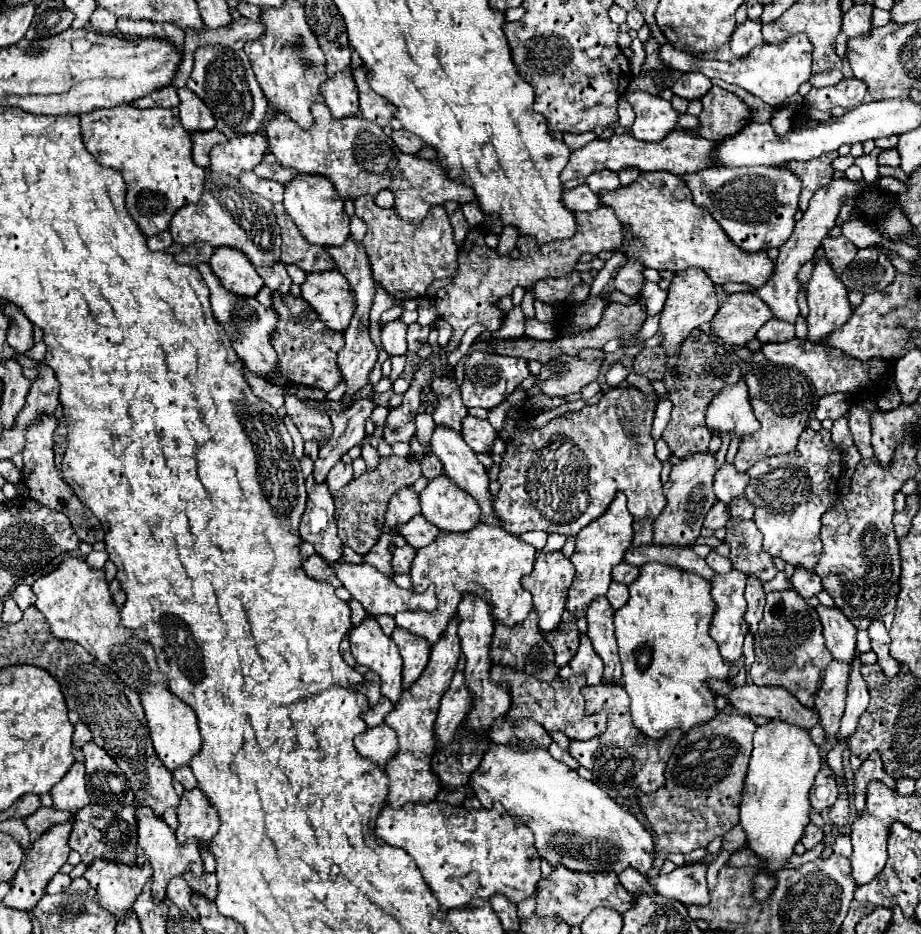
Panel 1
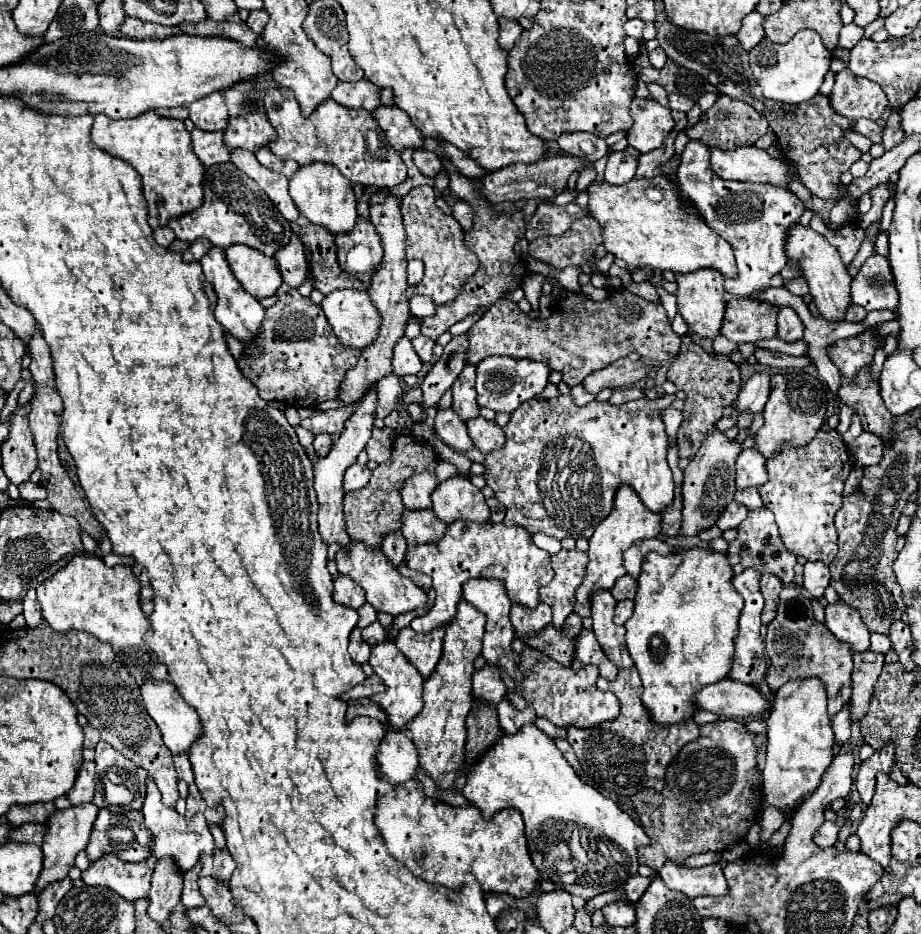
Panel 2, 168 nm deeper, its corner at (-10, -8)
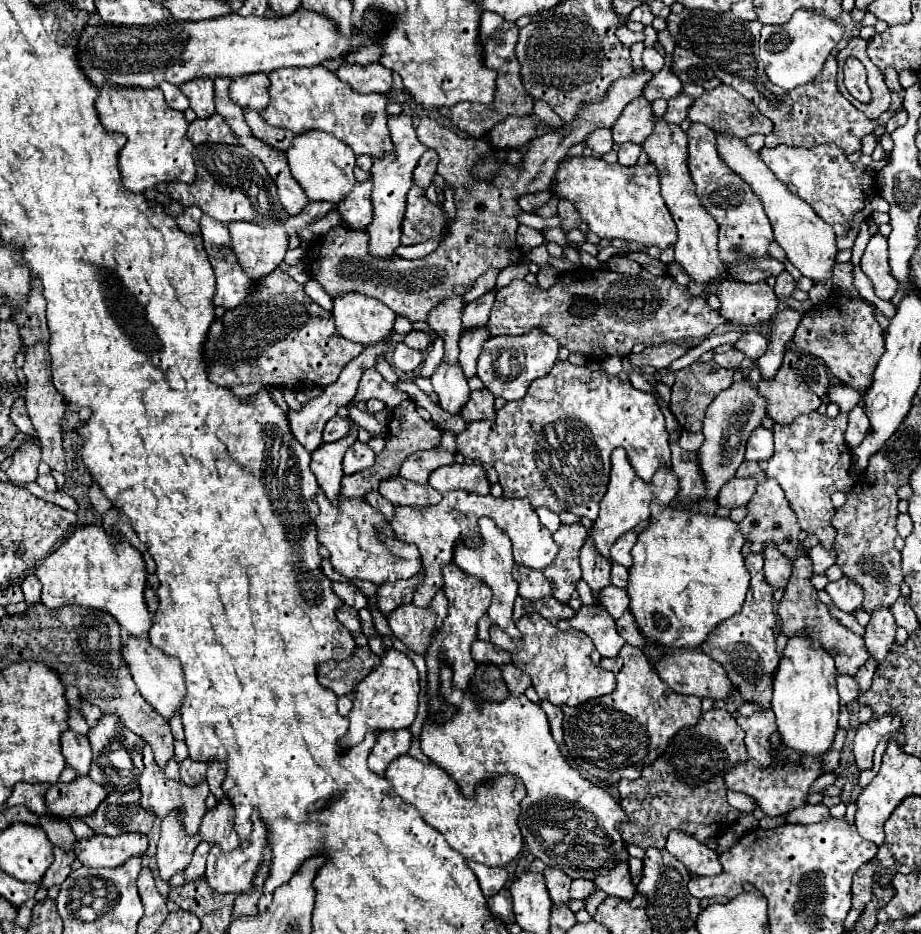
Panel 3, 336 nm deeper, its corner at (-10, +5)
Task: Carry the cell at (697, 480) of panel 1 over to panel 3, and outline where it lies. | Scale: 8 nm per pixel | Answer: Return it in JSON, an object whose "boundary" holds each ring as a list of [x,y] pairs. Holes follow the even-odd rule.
{"boundary":[[[744,376],[742,382],[734,382],[730,388],[722,390],[714,402],[708,406],[706,410],[706,418],[704,418],[704,444],[698,450],[698,458],[700,458],[700,468],[702,474],[706,478],[706,498],[716,498],[720,488],[736,476],[738,466],[744,460],[744,450],[746,450],[746,442],[750,438],[750,432],[762,424],[762,420],[766,418],[766,398],[762,398],[762,394],[756,390],[756,386],[752,386],[750,378]]]}

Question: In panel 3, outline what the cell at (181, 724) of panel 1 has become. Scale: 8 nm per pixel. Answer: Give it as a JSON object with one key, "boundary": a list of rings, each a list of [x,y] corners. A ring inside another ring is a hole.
{"boundary":[[[126,636],[126,642],[122,642],[122,656],[124,656],[124,664],[128,666],[144,700],[166,720],[172,718],[172,714],[178,712],[178,708],[184,700],[184,694],[186,694],[184,674],[182,674],[180,662],[176,658],[162,654],[156,646],[150,646],[146,636],[142,636],[142,638]]]}

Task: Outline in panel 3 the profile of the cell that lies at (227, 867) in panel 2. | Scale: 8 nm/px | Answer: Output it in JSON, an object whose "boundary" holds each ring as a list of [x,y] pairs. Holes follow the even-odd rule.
{"boundary":[[[222,798],[212,810],[202,818],[200,834],[206,842],[218,844],[224,852],[234,850],[238,842],[238,834],[234,834],[234,810],[230,810],[230,800]]]}

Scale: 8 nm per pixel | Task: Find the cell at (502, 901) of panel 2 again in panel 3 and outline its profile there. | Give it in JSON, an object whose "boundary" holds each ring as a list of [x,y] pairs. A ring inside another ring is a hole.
{"boundary":[[[468,862],[468,866],[476,872],[476,878],[480,882],[480,888],[482,888],[482,894],[486,898],[490,898],[492,894],[500,892],[508,880],[508,874],[504,868],[488,868],[488,866],[482,866],[482,864],[476,864],[476,862]]]}

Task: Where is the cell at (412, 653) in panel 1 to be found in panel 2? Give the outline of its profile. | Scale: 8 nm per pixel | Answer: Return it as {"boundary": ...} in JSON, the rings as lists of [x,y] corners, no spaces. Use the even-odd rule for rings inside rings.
{"boundary":[[[404,627],[396,635],[394,643],[404,653],[404,657],[420,671],[420,675],[428,679],[442,655],[442,637],[444,629],[436,629],[430,633],[414,633],[410,627]]]}

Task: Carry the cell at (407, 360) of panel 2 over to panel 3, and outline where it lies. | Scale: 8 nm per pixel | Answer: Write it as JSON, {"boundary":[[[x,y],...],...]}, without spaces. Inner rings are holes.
{"boundary":[[[404,342],[396,344],[394,358],[392,358],[392,364],[394,364],[394,368],[396,368],[396,370],[412,372],[412,370],[420,368],[420,364],[422,364],[422,362],[424,362],[424,354],[422,354],[422,352],[408,348]]]}

